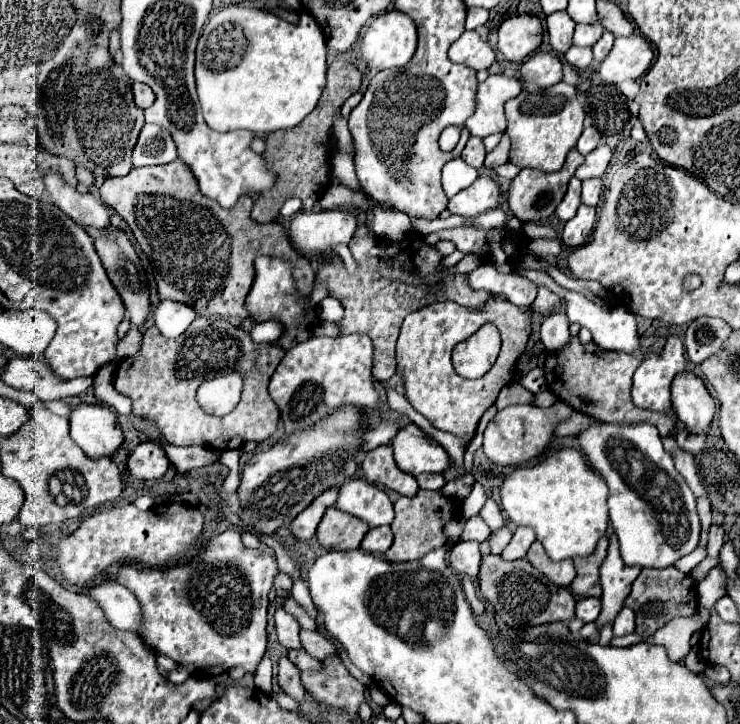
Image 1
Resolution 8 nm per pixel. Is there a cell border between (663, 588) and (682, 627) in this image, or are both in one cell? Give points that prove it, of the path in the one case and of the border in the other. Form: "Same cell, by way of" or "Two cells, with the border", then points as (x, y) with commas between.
Two cells, with the border (646, 640), (671, 620), (678, 617), (693, 616), (695, 612), (698, 612), (698, 605)

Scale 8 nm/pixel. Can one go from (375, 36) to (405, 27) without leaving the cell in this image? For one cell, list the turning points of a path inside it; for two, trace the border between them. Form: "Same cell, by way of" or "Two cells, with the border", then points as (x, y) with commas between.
Same cell, by way of (390, 27)

